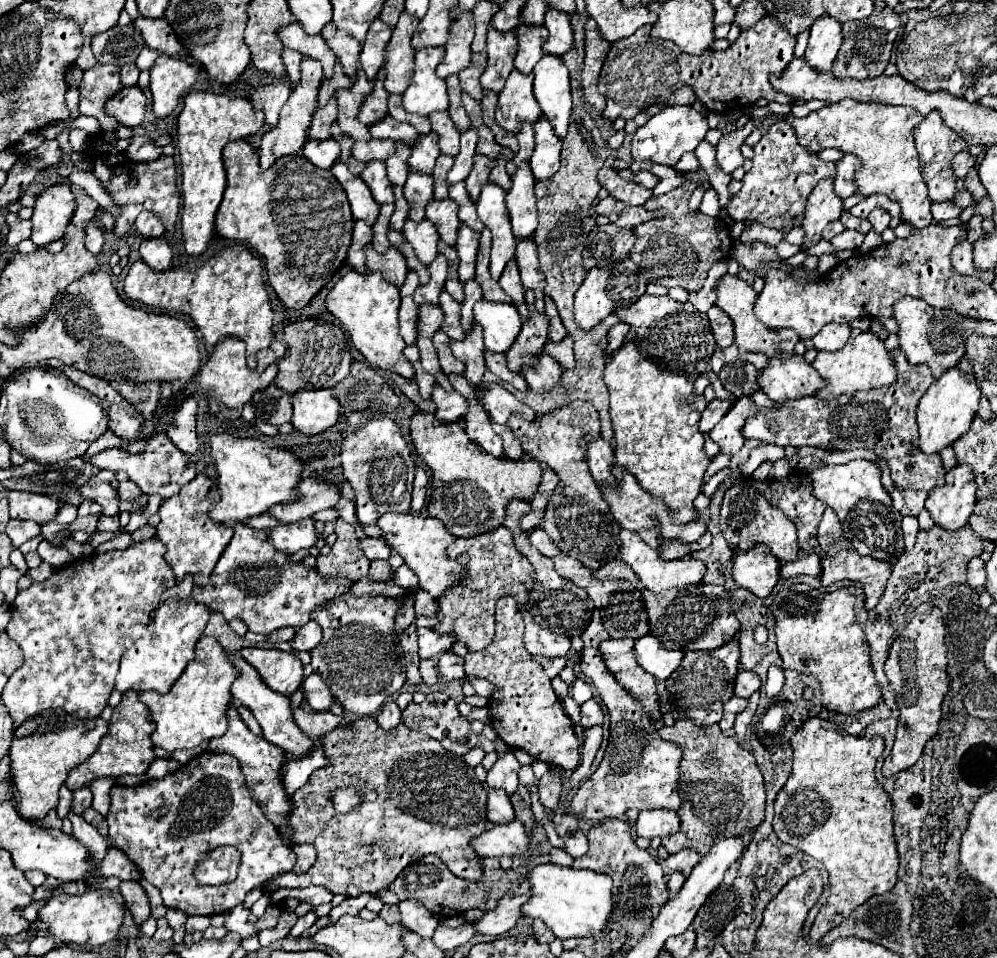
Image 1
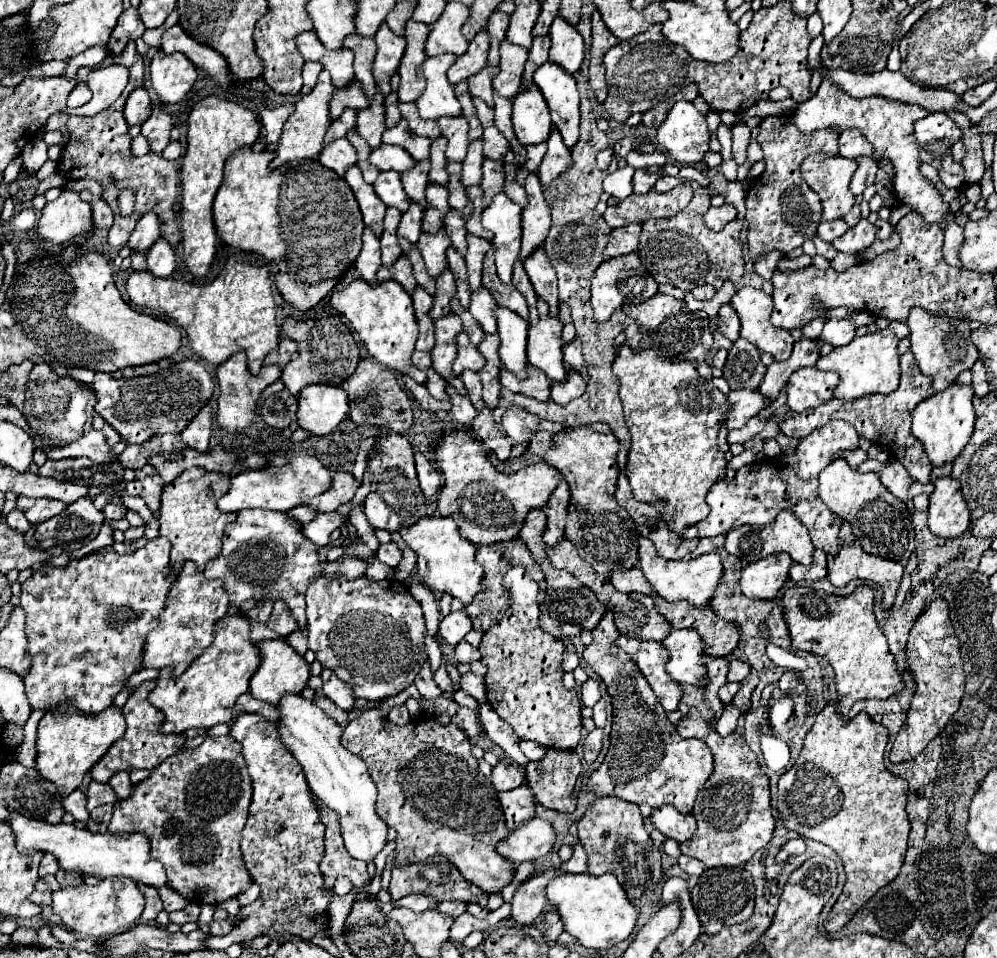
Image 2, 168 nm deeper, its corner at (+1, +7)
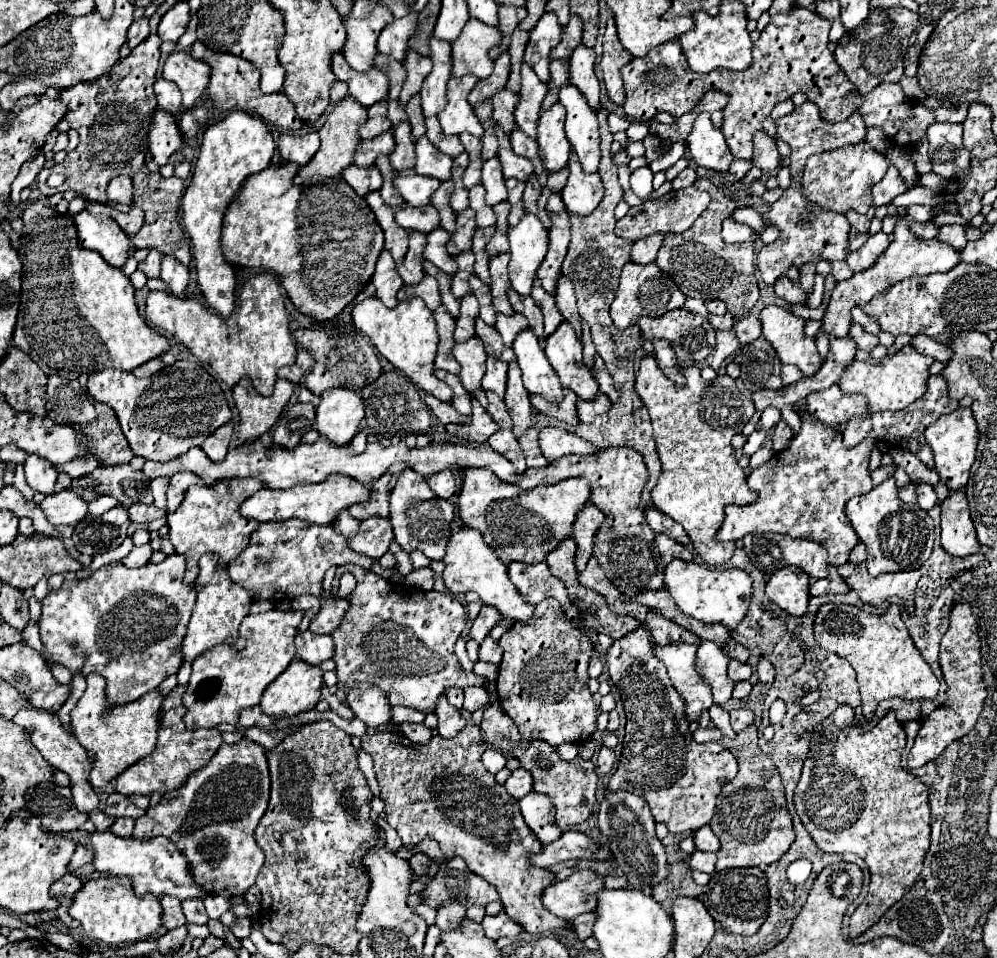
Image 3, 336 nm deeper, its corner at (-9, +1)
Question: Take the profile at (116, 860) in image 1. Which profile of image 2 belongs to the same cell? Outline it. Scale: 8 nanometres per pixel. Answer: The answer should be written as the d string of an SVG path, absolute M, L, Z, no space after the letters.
M12 813L8 819L10 827L16 833L16 845L20 851L38 849L44 853L52 853L64 871L78 871L90 873L98 879L108 877L128 877L136 883L164 887L166 885L166 871L164 865L150 857L150 843L148 837L140 833L92 833L88 829L78 829L68 823L42 823L36 819L28 819L22 815Z

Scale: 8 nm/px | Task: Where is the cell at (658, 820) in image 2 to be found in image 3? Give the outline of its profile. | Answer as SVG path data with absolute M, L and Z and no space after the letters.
M708 825L702 829L696 829L692 833L692 837L694 837L694 845L698 851L718 851L718 845L720 845L718 837L712 833L712 829Z

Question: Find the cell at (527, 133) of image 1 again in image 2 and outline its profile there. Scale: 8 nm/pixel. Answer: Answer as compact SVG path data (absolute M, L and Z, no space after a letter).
M542 143L542 145L532 145L532 147L528 147L526 151L528 151L528 155L526 155L526 165L518 171L518 183L520 183L520 185L524 185L524 181L526 181L526 177L528 177L530 173L536 173L536 171L538 171L538 167L540 167L544 155L546 155L546 143Z

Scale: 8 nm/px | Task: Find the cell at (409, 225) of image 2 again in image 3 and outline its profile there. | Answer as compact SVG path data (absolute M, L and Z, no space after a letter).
M442 227L432 229L430 233L426 233L426 247L424 247L424 259L428 259L430 263L434 263L440 271L444 273L454 273L456 265L452 261L452 257L446 253L446 237L450 237L448 231L444 231Z

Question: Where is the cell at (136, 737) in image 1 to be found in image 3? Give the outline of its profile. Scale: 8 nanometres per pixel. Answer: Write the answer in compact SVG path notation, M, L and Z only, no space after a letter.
M176 685L162 701L162 709L160 709L160 725L158 725L158 741L156 747L150 755L142 757L140 761L136 761L134 765L130 765L126 771L122 771L116 777L116 791L122 795L138 795L138 793L146 793L150 795L152 791L158 793L166 793L178 785L182 785L182 781L188 777L190 771L200 769L200 765L206 765L206 761L210 761L210 757L216 753L216 749L222 745L222 733L216 729L198 729L198 731L188 731L182 725L182 713L186 713L182 709L180 697L186 691L184 685Z

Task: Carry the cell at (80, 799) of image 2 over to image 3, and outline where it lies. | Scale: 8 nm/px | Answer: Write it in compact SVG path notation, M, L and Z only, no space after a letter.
M24 707L16 713L16 717L12 719L16 725L22 725L30 731L30 741L34 743L34 747L42 753L42 757L56 769L64 771L70 777L70 791L76 803L76 809L80 813L90 815L92 811L98 809L98 795L94 793L94 789L88 783L88 775L92 769L92 763L86 755L86 749L82 749L82 745L78 745L78 741L70 735L70 731L66 731L60 723L60 719L56 715L52 715L46 709L34 709L34 707Z

